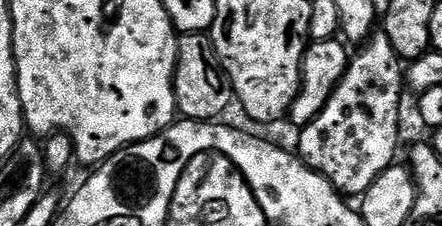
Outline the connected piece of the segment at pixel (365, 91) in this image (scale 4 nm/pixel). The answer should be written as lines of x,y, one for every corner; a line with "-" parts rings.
374,33
365,40
361,51
352,56
349,60
349,68
345,70
345,76
339,81
339,85
335,89
335,93
327,101
327,105
319,112
319,114
310,121
306,127
300,128
299,135
301,140
298,141
296,150
299,157
312,171
318,171
319,174
329,182
335,190
341,192
342,196
360,197
365,194
366,189
375,181
375,177
379,177
379,173
386,171
388,167
394,166
397,155
397,134
401,131
401,87
403,91
403,60
395,53
395,49
391,45
391,41
384,33

